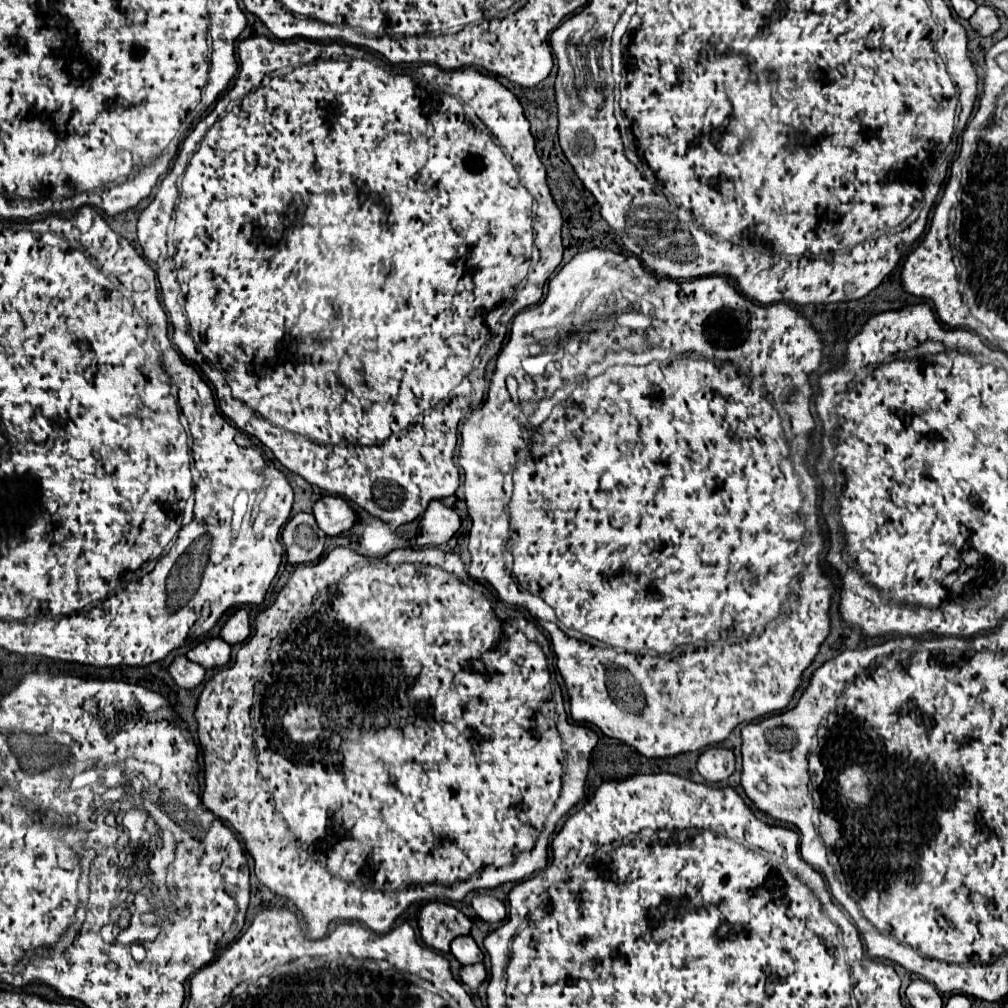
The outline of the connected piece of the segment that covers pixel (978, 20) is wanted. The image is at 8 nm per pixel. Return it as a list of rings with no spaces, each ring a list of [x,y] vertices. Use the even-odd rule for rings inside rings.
[[[978,6],[978,10],[972,14],[972,18],[968,22],[980,36],[990,36],[1000,28],[998,16],[992,6]]]

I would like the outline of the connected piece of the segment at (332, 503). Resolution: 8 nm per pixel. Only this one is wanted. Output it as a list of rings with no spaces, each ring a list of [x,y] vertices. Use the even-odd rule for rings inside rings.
[[[324,496],[314,504],[312,510],[318,528],[326,532],[328,536],[338,536],[340,532],[352,528],[356,522],[354,510],[348,506],[348,502],[340,496]]]

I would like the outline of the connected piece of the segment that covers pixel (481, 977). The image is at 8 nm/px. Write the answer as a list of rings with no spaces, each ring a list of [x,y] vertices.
[[[472,964],[472,966],[462,966],[460,970],[460,980],[470,986],[470,988],[478,988],[484,980],[488,978],[488,972],[484,968],[484,964]]]

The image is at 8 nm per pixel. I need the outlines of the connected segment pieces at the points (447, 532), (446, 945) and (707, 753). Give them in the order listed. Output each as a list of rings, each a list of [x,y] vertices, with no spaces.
[[[432,500],[420,520],[418,546],[440,546],[446,544],[460,528],[460,516],[438,500]]]
[[[428,902],[418,912],[418,926],[422,922],[422,940],[444,954],[450,952],[450,942],[458,936],[470,934],[472,922],[454,906],[444,902]]]
[[[710,746],[698,758],[698,772],[708,782],[726,780],[736,770],[736,756],[730,748]]]

